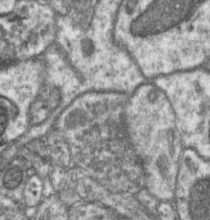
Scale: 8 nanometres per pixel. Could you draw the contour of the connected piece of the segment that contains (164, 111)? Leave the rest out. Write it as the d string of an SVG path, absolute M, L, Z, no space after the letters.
M147 81L129 97L123 116L128 140L144 170L145 189L160 202L174 202L184 147L176 125L175 113L166 95L151 81Z

